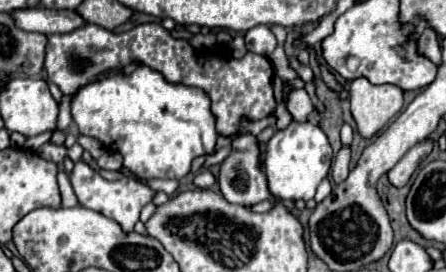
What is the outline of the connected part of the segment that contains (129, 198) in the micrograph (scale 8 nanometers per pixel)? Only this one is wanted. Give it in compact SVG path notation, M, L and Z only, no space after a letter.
M77 161L77 163L75 163L75 167L73 167L69 179L71 179L71 185L73 185L73 189L75 189L75 195L77 195L77 199L79 199L79 205L83 205L83 207L87 207L87 209L93 209L93 211L97 211L97 213L101 213L101 215L105 215L105 217L109 217L109 219L115 219L125 233L133 231L135 223L139 221L141 209L143 209L147 203L151 203L151 199L153 199L153 195L155 195L155 191L153 191L151 187L147 187L147 185L135 181L135 179L107 181L107 179L103 179L95 169L91 169L91 167L89 167L87 163L83 163L83 161Z

